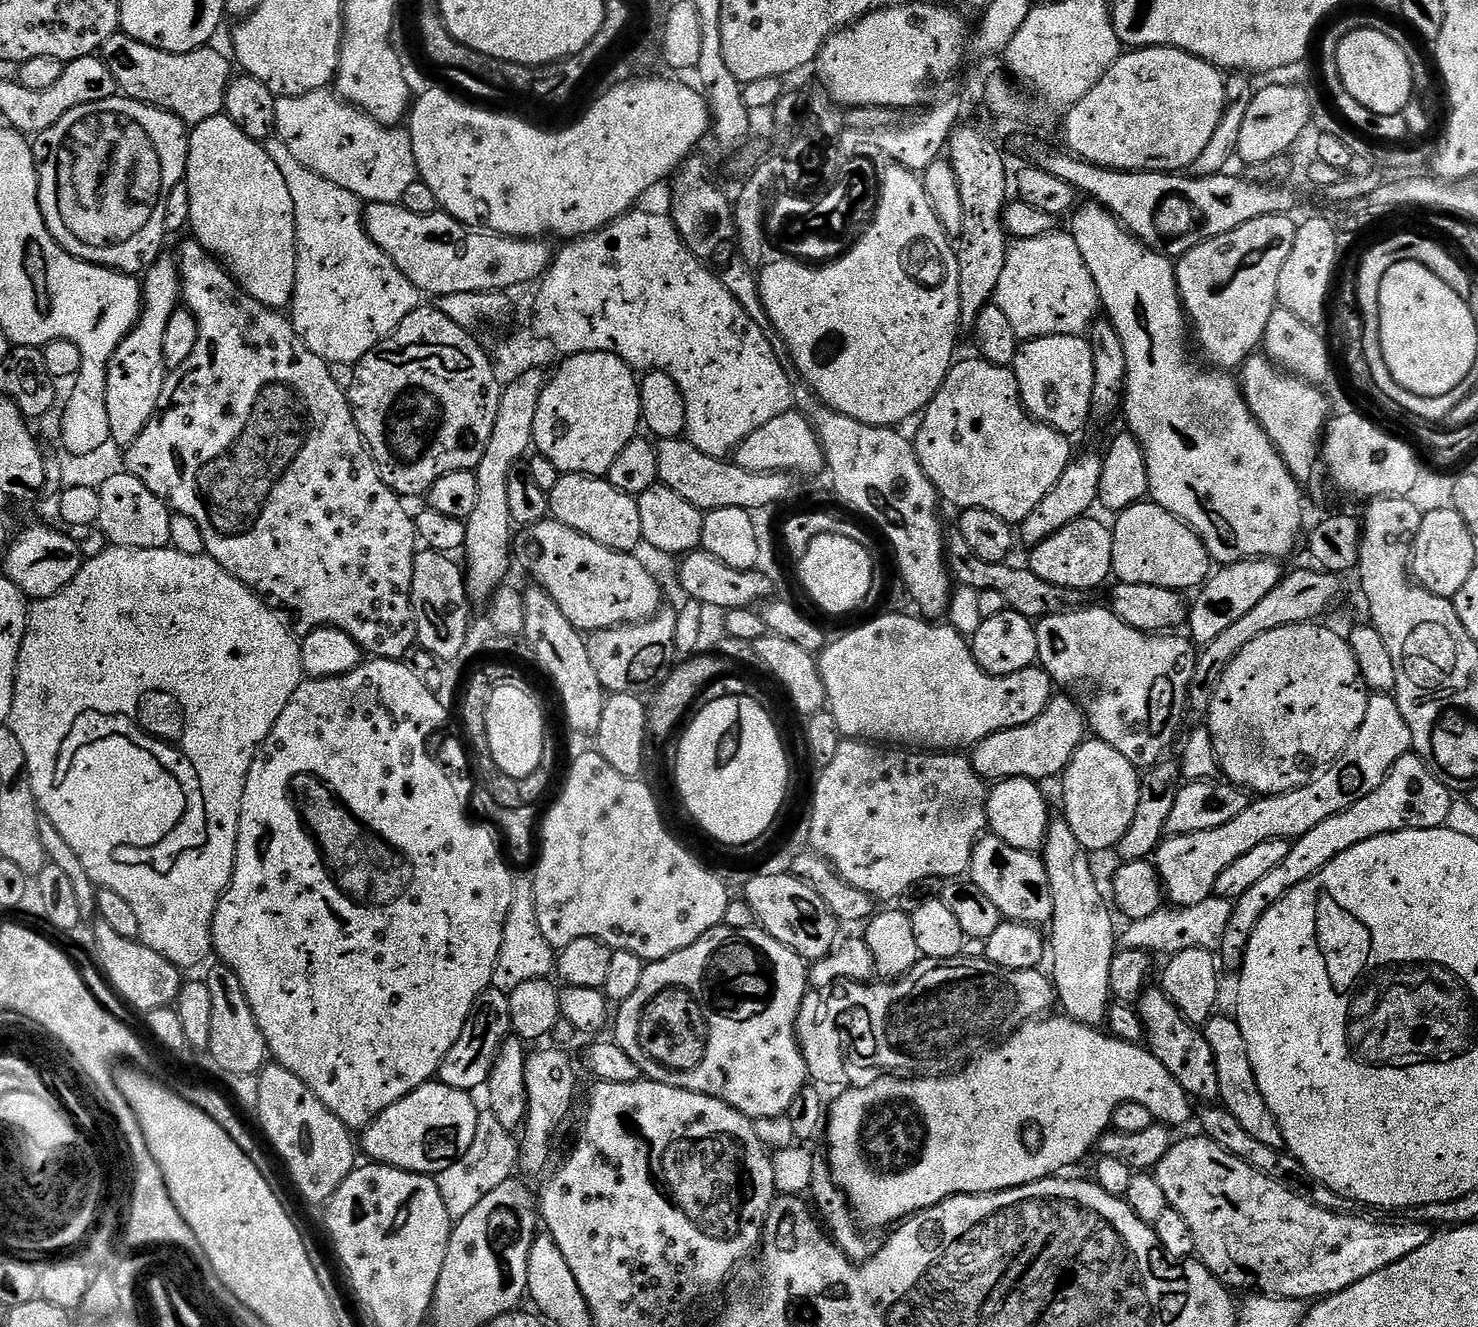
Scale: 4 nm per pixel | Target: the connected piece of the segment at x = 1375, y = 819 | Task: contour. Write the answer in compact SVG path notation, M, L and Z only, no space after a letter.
M1415 754L1403 756L1392 767L1392 771L1385 778L1384 784L1378 786L1378 790L1374 790L1368 796L1354 802L1345 812L1339 812L1330 818L1326 818L1326 822L1318 822L1318 826L1314 826L1314 830L1310 830L1305 836L1301 836L1299 840L1292 844L1290 854L1286 854L1283 862L1278 866L1274 866L1274 869L1270 870L1270 873L1266 874L1261 881L1254 886L1250 886L1246 890L1246 894L1242 894L1234 901L1231 905L1232 912L1229 915L1229 924L1226 926L1225 933L1222 934L1218 947L1219 959L1225 965L1228 963L1232 970L1239 969L1240 965L1244 963L1244 952L1248 949L1250 938L1254 934L1258 922L1264 917L1264 912L1270 906L1277 904L1294 886L1298 886L1303 880L1313 876L1315 872L1322 871L1335 856L1358 846L1358 842L1366 842L1370 838L1381 836L1387 832L1400 832L1404 828L1438 828L1447 825L1450 806L1454 799L1453 793L1448 793L1447 787L1449 788L1449 785L1442 782L1441 777L1433 772L1431 767L1419 756Z

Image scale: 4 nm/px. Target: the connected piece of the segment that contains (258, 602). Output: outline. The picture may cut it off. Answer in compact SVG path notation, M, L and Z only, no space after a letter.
M111 546L105 549L89 560L87 557L71 584L61 592L31 605L16 663L14 702L8 724L18 742L22 742L28 781L43 819L48 820L73 848L74 854L78 854L78 862L82 862L82 870L86 870L93 884L114 890L114 894L122 894L122 898L130 902L140 923L138 936L142 943L162 954L174 967L187 970L202 963L212 952L212 919L236 867L236 839L246 774L250 774L250 766L274 722L278 722L282 710L286 710L286 702L290 702L294 690L298 690L305 679L300 640L290 628L288 633L287 626L276 617L279 615L256 593L218 566L213 556L182 554L171 546L154 550Z

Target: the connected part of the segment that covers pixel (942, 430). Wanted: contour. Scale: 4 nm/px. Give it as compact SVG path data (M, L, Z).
M975 358L976 360L964 360L953 363L952 369L948 371L948 376L944 379L943 386L935 394L935 398L925 408L921 417L922 424L918 430L917 436L914 436L914 447L916 457L920 460L924 472L932 480L933 486L938 491L943 501L950 502L957 509L963 510L982 509L990 510L990 514L998 514L998 518L1002 518L1008 524L1018 526L1033 510L1042 502L1042 498L1046 498L1046 494L1050 494L1050 490L1054 490L1054 486L1058 482L1058 478L1062 478L1062 474L1072 463L1074 459L1074 451L1072 452L1072 444L1067 435L1058 430L1054 430L1048 424L1042 424L1038 420L1033 420L1029 416L1024 405L1020 403L1020 387L1016 381L1015 371L1011 367L1003 368L997 364L991 364L986 359Z

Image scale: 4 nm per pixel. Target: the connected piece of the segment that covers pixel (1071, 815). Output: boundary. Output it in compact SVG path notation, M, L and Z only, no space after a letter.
M1085 739L1079 750L1072 755L1072 761L1062 773L1064 780L1064 812L1070 830L1078 834L1078 842L1087 848L1089 853L1115 849L1134 814L1138 810L1140 797L1141 773L1136 772L1137 765L1128 760L1114 746L1105 740Z

